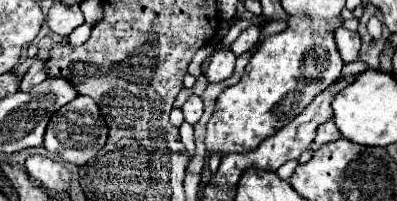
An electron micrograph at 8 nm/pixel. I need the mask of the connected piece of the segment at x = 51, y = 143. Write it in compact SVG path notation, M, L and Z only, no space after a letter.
M77 96L75 100L61 106L51 116L47 130L45 130L43 146L47 152L61 158L63 162L71 162L71 164L81 166L87 160L91 160L105 146L105 140L107 140L107 124L101 118L97 104L89 96Z

